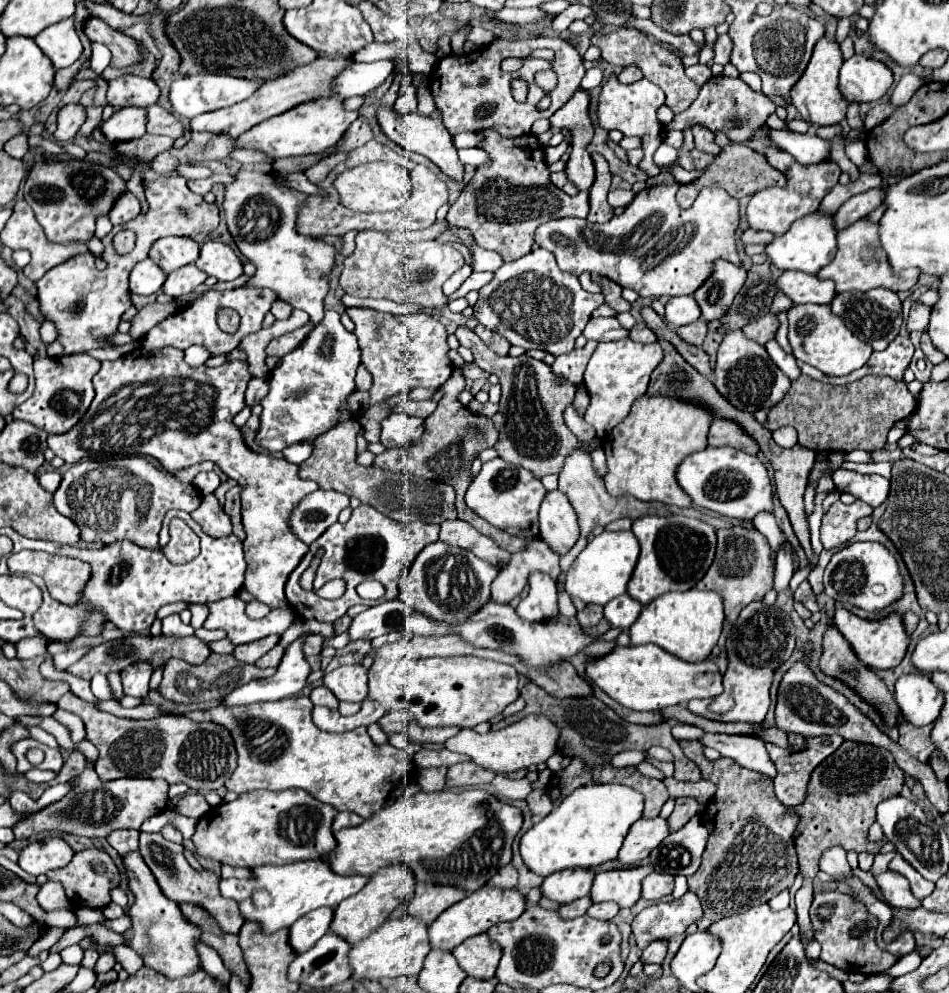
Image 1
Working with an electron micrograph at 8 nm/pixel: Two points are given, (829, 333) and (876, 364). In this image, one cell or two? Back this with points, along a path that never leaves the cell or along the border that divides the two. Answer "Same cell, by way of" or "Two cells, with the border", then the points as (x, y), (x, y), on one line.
Two cells, with the border (797, 359), (810, 366), (814, 366), (814, 368), (828, 376), (842, 377), (864, 366), (873, 351)

